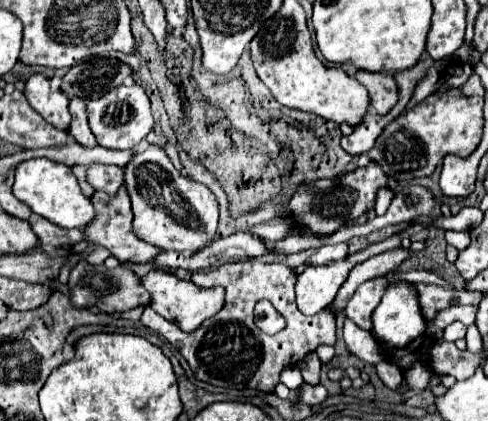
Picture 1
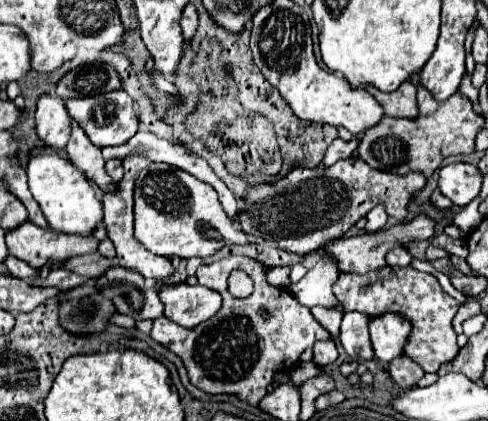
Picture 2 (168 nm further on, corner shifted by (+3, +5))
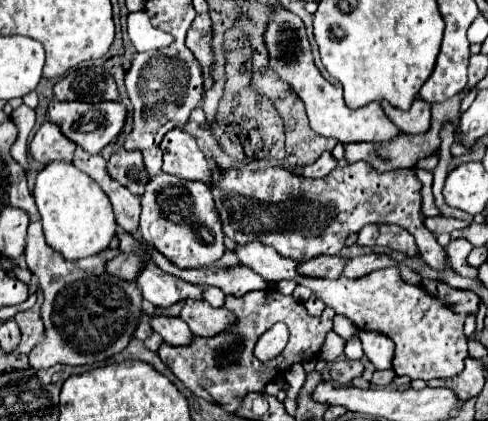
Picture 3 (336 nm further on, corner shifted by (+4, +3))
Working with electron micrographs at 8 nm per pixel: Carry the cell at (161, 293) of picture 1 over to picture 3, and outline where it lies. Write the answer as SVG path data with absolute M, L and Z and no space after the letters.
M187 300L181 310L181 320L189 324L195 336L211 338L233 326L237 316L227 308L213 308L201 300Z

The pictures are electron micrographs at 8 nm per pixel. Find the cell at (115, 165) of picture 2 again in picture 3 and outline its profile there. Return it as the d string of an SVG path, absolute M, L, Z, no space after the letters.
M117 148L111 154L107 160L107 174L137 196L145 192L145 184L151 180L143 164L143 154L139 150L125 148Z

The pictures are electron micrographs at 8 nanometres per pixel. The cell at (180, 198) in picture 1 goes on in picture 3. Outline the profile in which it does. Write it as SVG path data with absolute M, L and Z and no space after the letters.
M157 174L151 184L147 184L147 192L141 196L141 206L139 232L143 240L153 244L175 266L205 268L225 254L221 220L215 212L215 202L207 184Z

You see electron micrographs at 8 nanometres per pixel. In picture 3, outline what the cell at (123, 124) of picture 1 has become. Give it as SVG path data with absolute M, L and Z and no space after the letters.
M53 100L49 104L49 122L57 124L61 128L61 132L75 142L77 146L81 146L85 152L91 154L99 154L111 140L115 140L125 124L125 116L127 110L123 106L121 100L117 102L99 102L99 104L89 104L89 102L59 102Z

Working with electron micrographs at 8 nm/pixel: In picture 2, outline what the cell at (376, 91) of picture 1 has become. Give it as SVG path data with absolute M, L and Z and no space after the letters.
M404 82L396 92L380 92L372 84L366 90L380 102L386 116L394 118L416 118L416 86Z

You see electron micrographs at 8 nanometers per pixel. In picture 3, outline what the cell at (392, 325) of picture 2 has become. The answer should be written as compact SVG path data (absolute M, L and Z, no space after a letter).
M359 332L359 340L363 344L363 352L369 358L369 362L377 370L389 370L391 368L391 356L393 356L393 344L387 340L387 336L379 336L379 332Z

